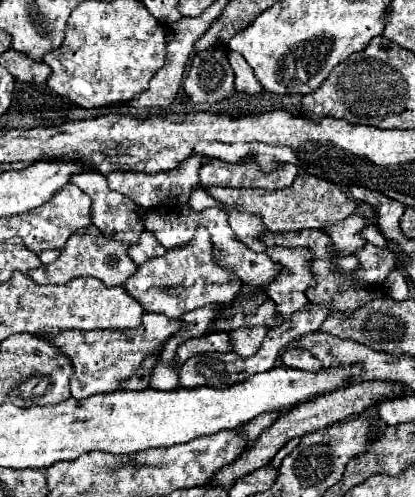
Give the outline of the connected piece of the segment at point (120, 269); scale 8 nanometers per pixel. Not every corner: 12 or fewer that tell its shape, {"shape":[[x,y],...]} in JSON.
{"shape":[[95,226],[67,240],[55,262],[35,268],[37,284],[93,276],[125,284],[139,268],[125,242]]}

